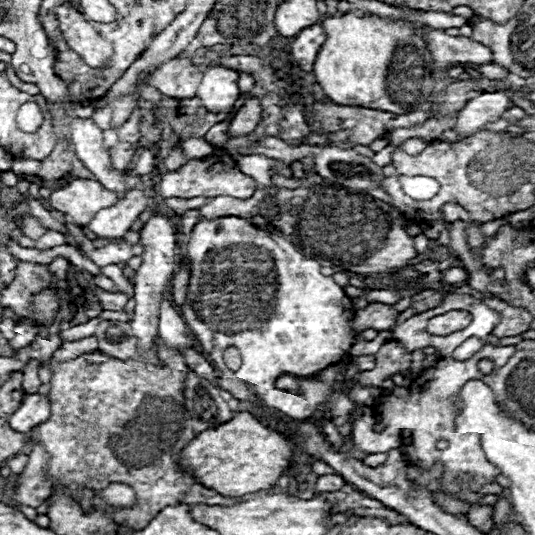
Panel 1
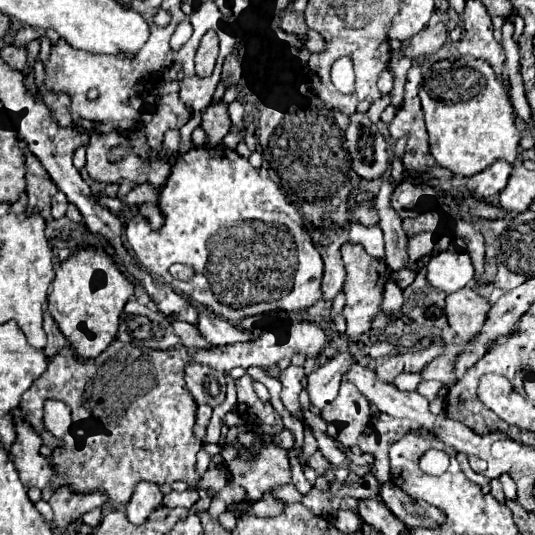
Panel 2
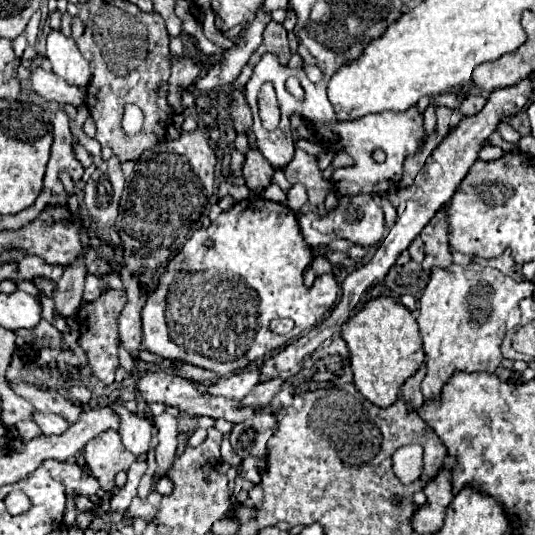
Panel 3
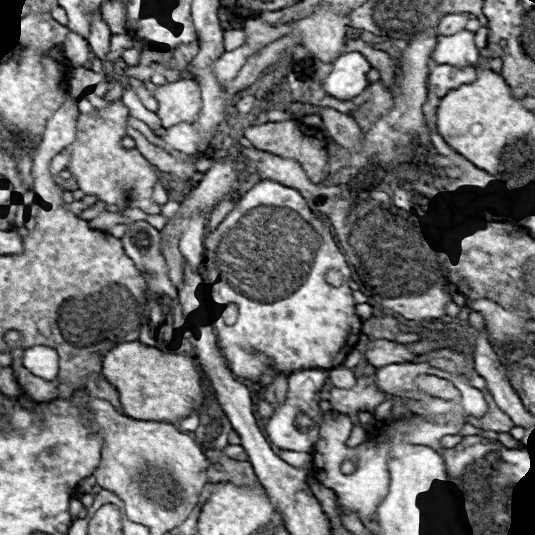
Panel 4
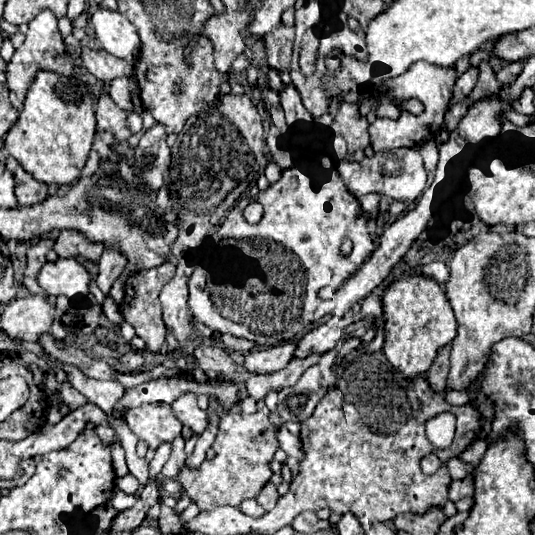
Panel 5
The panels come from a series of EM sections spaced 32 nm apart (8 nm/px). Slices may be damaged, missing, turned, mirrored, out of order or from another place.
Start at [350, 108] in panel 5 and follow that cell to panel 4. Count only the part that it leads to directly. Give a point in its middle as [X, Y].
[362, 396]

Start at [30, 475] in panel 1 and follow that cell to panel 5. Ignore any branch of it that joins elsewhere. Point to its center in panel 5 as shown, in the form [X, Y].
[424, 530]

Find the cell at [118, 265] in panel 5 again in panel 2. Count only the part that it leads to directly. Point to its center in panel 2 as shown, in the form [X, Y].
[395, 256]

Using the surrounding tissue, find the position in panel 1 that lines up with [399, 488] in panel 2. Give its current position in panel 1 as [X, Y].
[5, 152]

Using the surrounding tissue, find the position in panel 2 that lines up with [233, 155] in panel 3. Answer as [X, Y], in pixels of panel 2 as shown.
[240, 103]

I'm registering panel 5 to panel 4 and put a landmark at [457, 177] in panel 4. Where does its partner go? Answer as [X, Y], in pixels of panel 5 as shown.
[113, 137]

